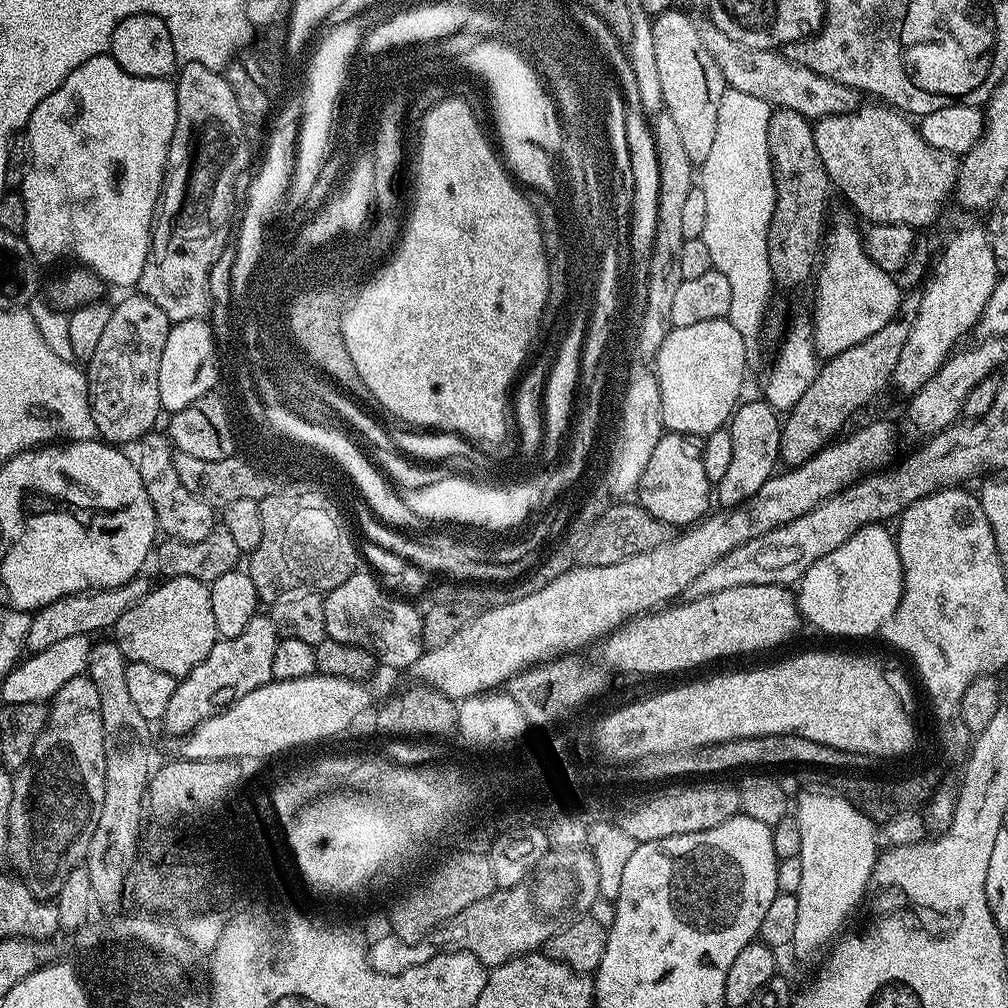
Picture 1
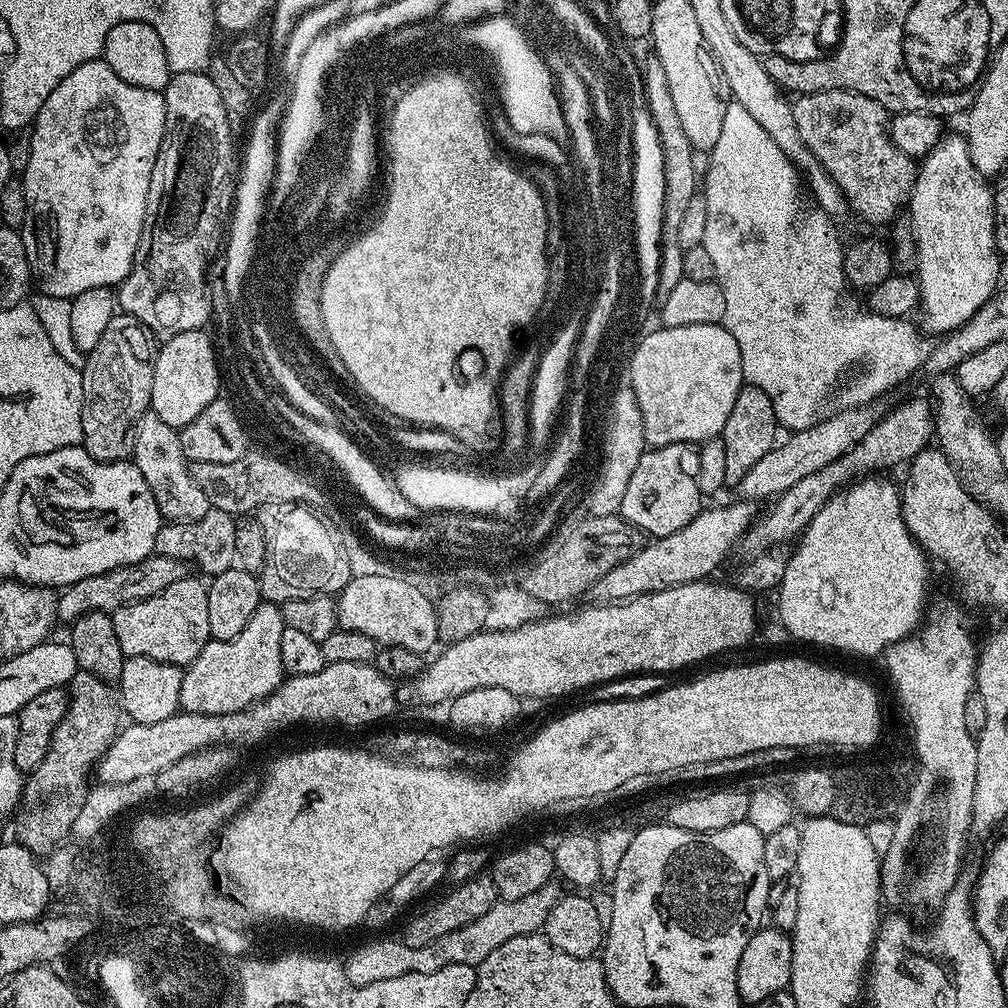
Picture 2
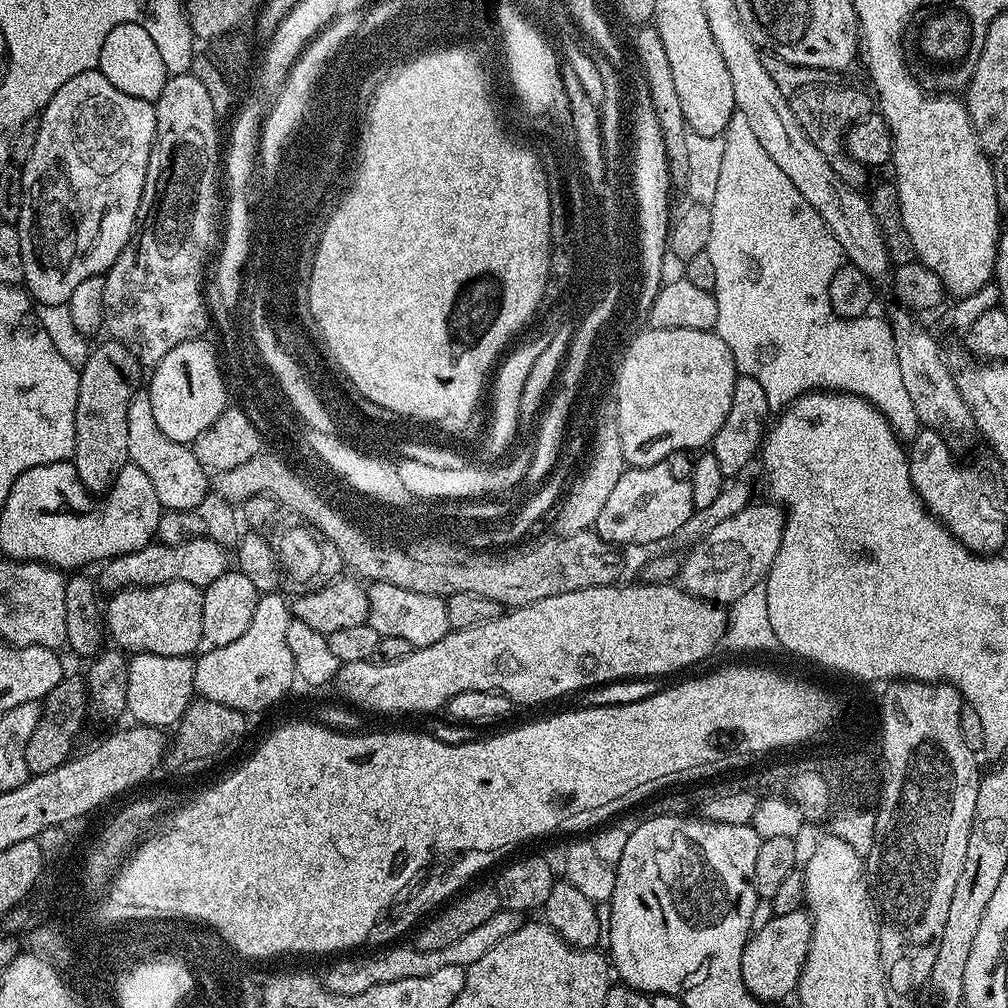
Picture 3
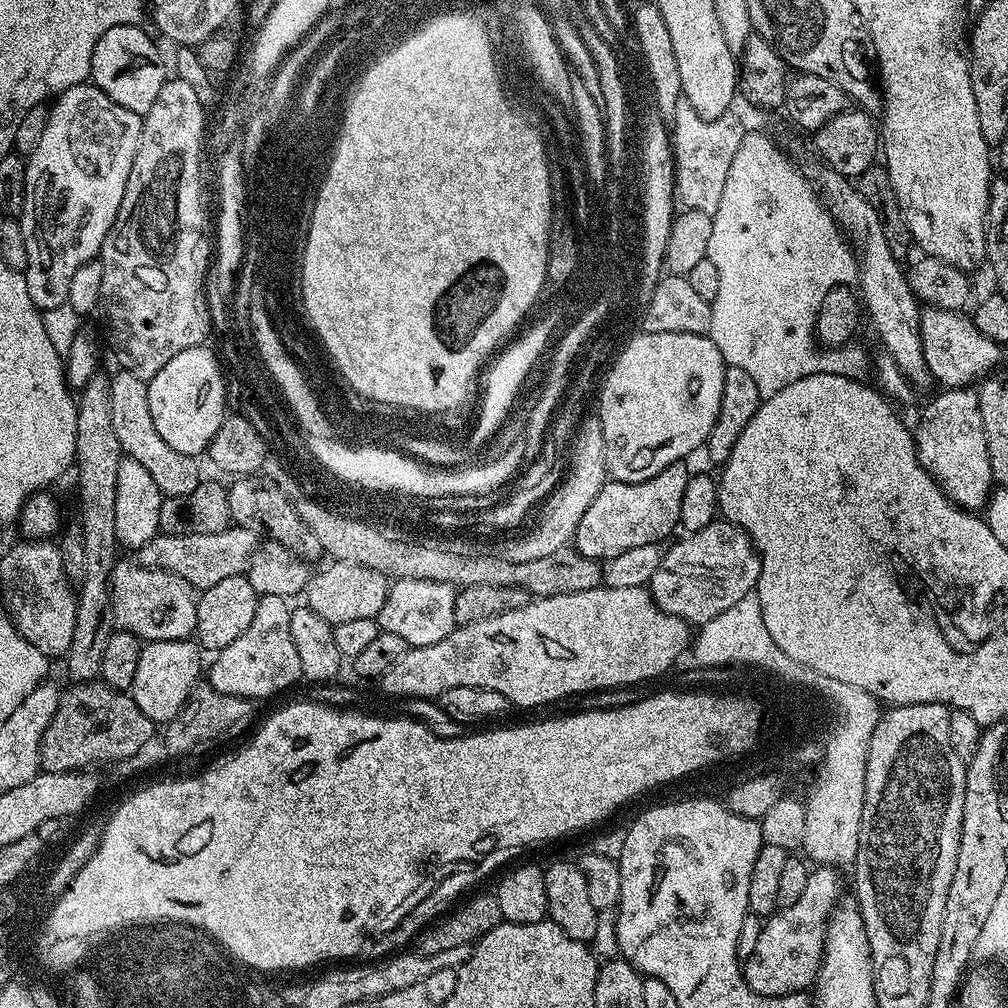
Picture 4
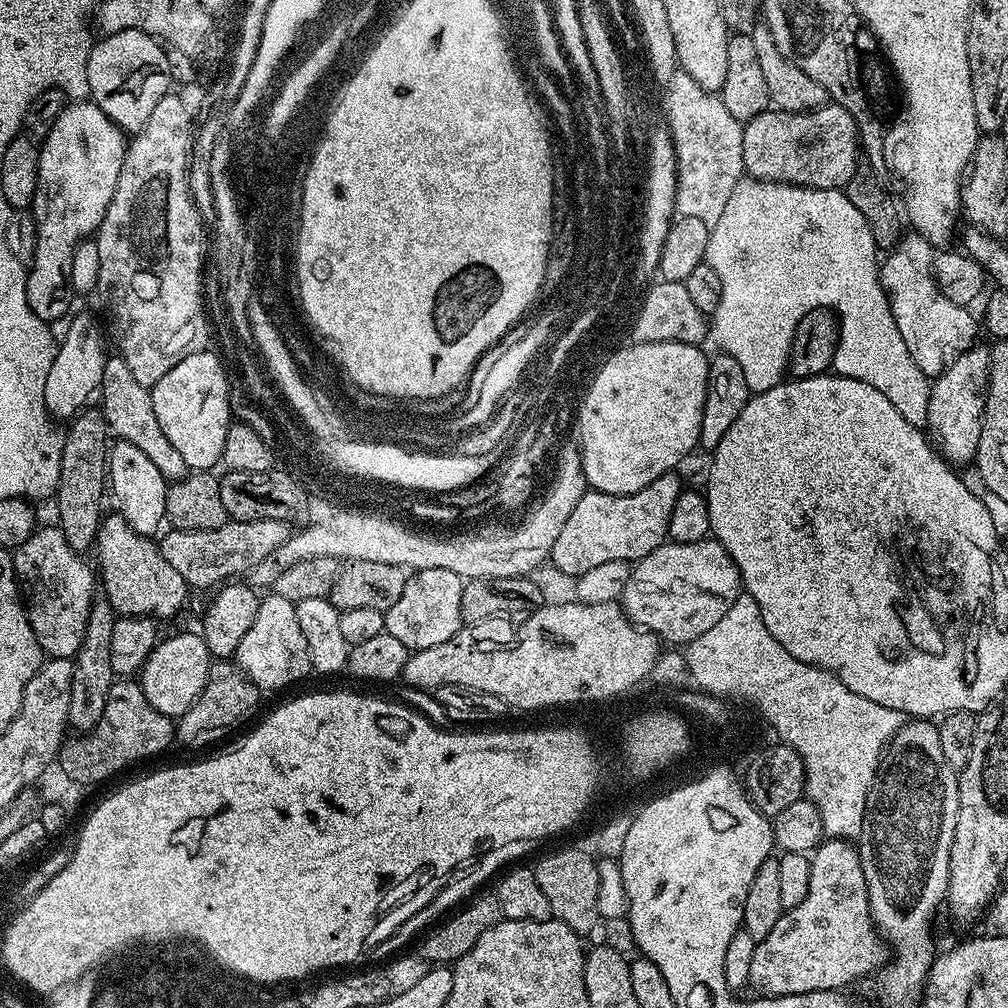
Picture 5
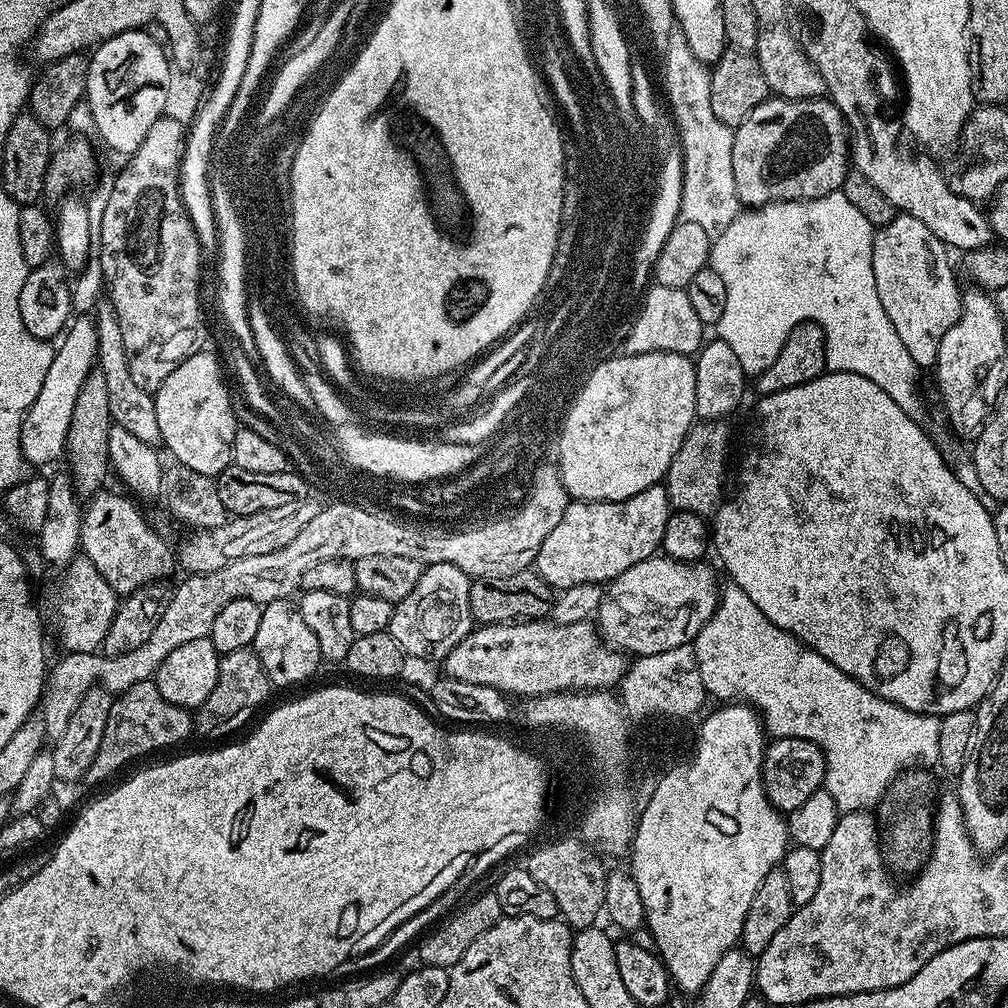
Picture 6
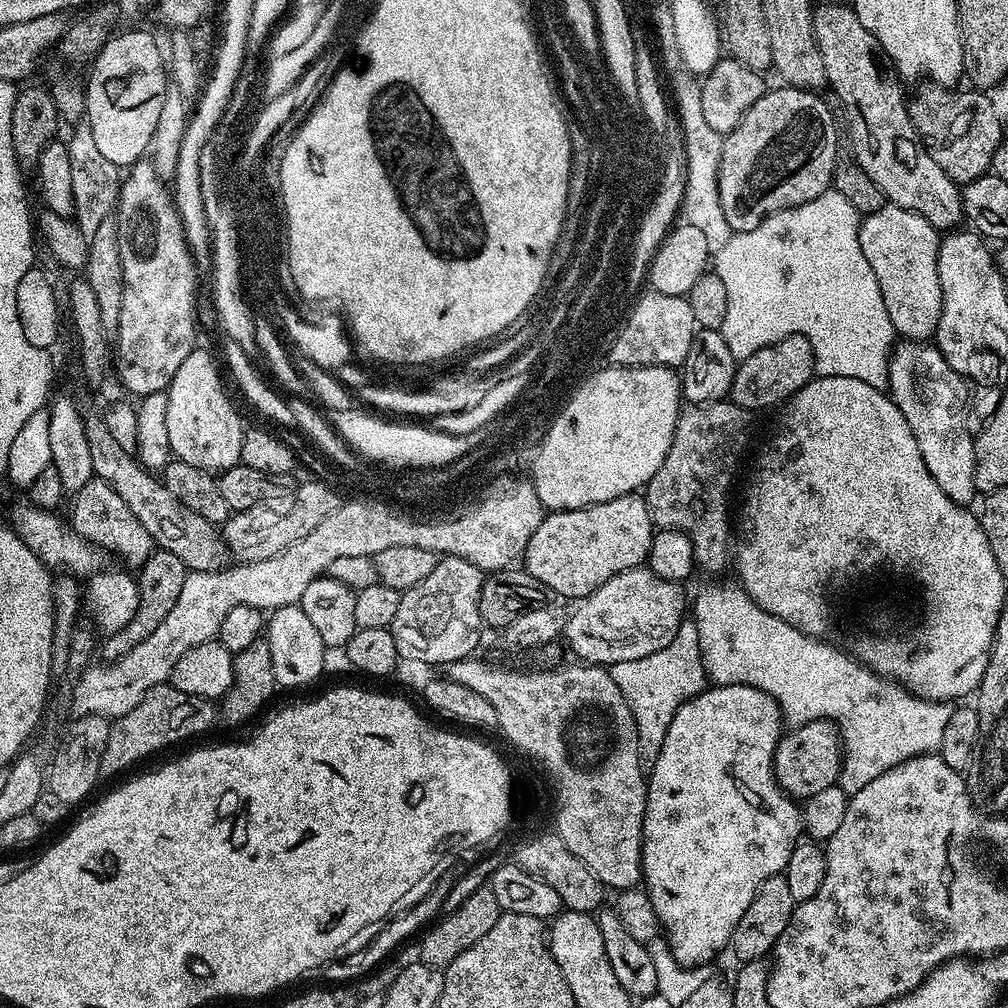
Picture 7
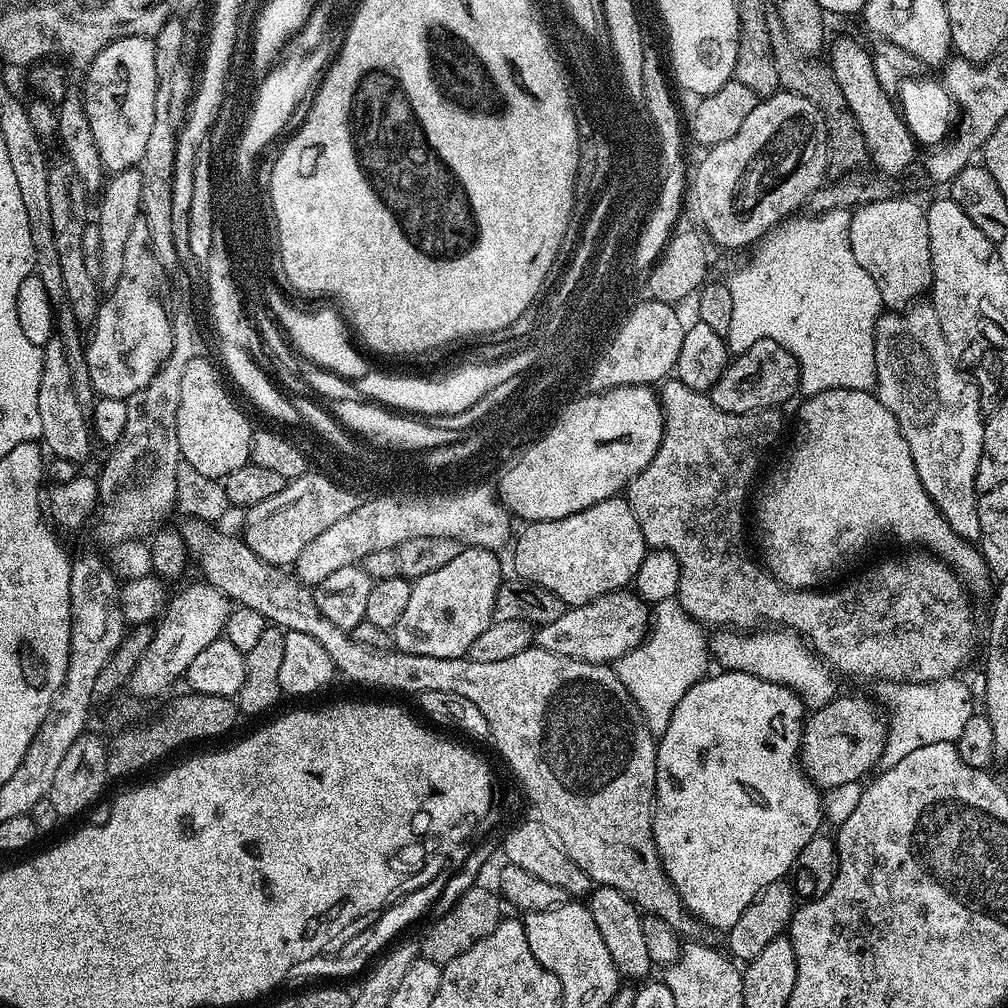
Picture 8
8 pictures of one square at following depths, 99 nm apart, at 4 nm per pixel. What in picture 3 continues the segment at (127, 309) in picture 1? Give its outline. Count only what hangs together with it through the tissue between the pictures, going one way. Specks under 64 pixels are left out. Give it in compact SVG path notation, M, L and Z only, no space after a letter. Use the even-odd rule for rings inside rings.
M115 338L105 339L105 344L95 345L88 355L88 360L79 369L80 385L78 386L78 406L76 407L76 455L74 463L82 486L93 494L107 493L112 483L118 478L124 465L129 463L126 446L126 410L138 391L136 383L140 380L142 365L127 343Z

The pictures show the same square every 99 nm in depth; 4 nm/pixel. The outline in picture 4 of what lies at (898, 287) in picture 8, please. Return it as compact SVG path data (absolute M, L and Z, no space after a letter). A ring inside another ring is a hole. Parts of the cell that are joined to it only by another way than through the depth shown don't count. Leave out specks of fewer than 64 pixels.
M925 307L920 313L920 333L926 366L933 381L944 388L967 388L975 385L1000 364L1001 345L986 338L986 334L978 330L971 315L963 311Z

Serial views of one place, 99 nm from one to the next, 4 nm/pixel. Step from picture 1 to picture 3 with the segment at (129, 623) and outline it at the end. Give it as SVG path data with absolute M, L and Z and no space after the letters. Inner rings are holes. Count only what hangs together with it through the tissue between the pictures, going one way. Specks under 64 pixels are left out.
M166 582L149 588L123 588L107 597L102 612L107 635L115 647L128 654L149 652L167 656L192 656L201 647L204 638L203 597L203 591L190 582Z

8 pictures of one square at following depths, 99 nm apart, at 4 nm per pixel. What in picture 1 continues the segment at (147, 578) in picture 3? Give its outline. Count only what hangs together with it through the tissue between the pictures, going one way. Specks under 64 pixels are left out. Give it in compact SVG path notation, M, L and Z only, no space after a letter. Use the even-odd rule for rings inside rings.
M141 574L135 576L130 582L126 582L117 588L97 588L91 592L79 592L70 594L66 598L58 598L50 606L40 608L32 616L30 622L30 634L26 634L25 649L29 653L35 654L50 650L50 646L63 642L65 638L74 638L75 636L91 637L92 632L100 632L103 628L108 630L115 629L118 618L130 610L150 591L150 583L147 575Z

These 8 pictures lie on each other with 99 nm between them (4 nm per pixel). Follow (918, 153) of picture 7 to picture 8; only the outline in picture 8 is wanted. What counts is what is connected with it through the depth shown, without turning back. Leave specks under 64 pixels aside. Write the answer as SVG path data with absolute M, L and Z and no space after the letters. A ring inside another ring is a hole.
M852 36L838 37L833 44L831 41L830 52L831 48L830 67L834 78L838 78L838 86L842 86L842 95L846 97L846 106L850 106L850 114L854 114L854 122L858 122L858 130L867 148L867 159L872 159L877 168L875 171L885 177L902 175L915 162L918 145L899 107L890 99L890 93L882 90L882 82L878 82L871 51L867 47L864 49Z

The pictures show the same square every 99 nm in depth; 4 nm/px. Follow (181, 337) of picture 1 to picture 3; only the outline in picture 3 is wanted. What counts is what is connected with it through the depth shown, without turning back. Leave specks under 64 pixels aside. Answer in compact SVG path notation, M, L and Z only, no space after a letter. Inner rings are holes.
M204 338L187 340L174 346L174 350L170 350L166 354L166 358L162 358L151 369L152 381L146 385L150 407L154 409L158 430L162 430L162 434L166 434L166 438L174 438L174 442L191 445L192 441L198 438L198 434L202 434L202 430L209 428L214 422L214 418L218 418L218 414L222 414L228 405L230 393L221 372L217 349L213 345L211 348L206 341L207 339Z

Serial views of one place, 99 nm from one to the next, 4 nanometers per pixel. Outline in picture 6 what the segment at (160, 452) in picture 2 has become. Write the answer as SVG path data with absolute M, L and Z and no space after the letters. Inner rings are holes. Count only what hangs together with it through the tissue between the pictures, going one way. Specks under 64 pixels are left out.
M106 298L98 300L94 309L94 319L98 330L98 367L106 378L106 395L110 402L110 414L113 424L122 426L129 434L135 434L142 442L153 446L161 443L158 430L158 410L153 393L142 390L142 386L134 383L130 370L126 366L126 346L122 346L122 326L118 326L118 318L114 314L112 304Z

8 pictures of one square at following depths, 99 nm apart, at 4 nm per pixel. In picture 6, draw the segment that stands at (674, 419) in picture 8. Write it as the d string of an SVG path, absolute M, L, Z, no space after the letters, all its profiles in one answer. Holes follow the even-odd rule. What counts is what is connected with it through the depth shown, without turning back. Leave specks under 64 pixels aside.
M700 420L693 423L686 434L684 441L678 446L678 454L670 462L668 472L662 481L668 492L668 503L677 512L693 512L705 518L715 513L724 488L724 467L728 464L728 428L724 420Z

